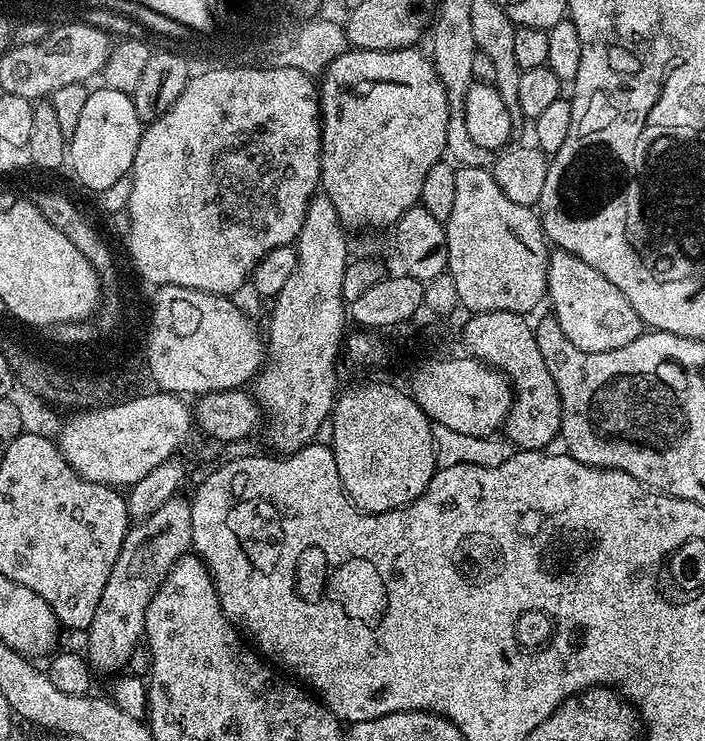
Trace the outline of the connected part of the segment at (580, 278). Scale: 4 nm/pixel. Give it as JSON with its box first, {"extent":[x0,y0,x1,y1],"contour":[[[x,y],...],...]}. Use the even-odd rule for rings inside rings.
{"extent":[546,250,646,352],"contour":[[[556,250],[548,257],[546,300],[552,303],[550,312],[558,326],[562,326],[562,334],[566,334],[566,338],[583,352],[618,350],[634,342],[634,338],[638,338],[646,328],[634,306],[626,302],[622,290],[618,290],[614,282],[606,282],[594,266],[586,266],[582,258],[569,252]]]}

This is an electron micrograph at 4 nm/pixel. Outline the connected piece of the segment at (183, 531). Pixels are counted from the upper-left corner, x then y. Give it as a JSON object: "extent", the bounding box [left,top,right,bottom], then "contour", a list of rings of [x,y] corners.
{"extent":[86,494,192,674],"contour":[[[180,494],[172,496],[148,517],[137,519],[125,534],[117,561],[114,562],[113,569],[110,570],[106,580],[106,586],[103,587],[102,598],[99,599],[98,606],[95,607],[93,621],[86,629],[86,635],[88,635],[86,655],[89,664],[97,673],[120,674],[127,669],[124,667],[131,662],[136,647],[139,644],[141,647],[142,641],[145,639],[144,622],[146,610],[150,606],[150,598],[154,598],[154,594],[160,589],[166,574],[176,565],[178,558],[187,555],[192,548],[192,505],[187,499],[183,500],[182,496]]]}

